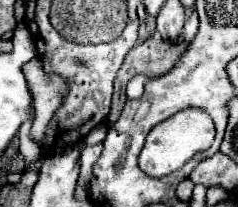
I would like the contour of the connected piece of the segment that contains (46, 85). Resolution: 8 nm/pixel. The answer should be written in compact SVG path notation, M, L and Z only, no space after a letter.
M32 58L28 64L24 64L22 72L26 76L28 88L30 88L32 98L34 98L34 108L36 108L30 138L34 142L40 142L46 134L46 128L48 128L56 108L60 106L60 102L66 94L66 84L58 76L48 76L42 70L40 58Z

